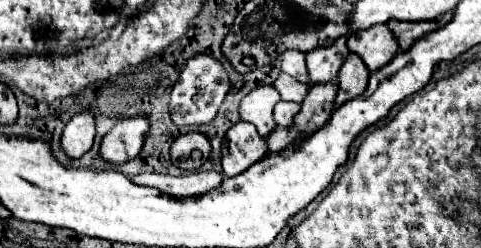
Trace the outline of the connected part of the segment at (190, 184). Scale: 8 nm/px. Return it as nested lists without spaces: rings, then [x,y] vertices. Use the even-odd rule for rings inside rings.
[[[143,172],[137,176],[129,176],[129,180],[139,186],[159,188],[161,192],[167,192],[171,196],[197,196],[197,194],[217,188],[223,180],[223,174],[219,174],[219,172],[191,172],[191,174],[183,174],[183,176],[171,176],[171,174]]]

